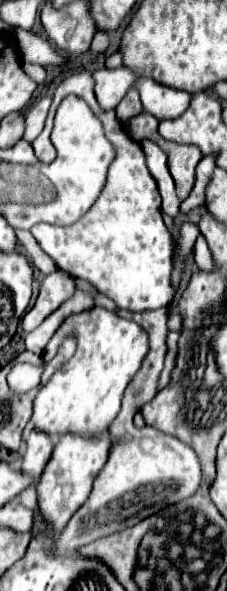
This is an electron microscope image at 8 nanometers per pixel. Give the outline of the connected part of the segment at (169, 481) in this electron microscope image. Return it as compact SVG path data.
M157 308L149 312L137 312L135 316L133 312L119 310L117 314L135 320L149 332L149 336L153 338L151 352L149 358L145 358L141 372L137 372L135 380L131 380L129 388L125 390L121 412L109 426L109 432L113 434L113 452L109 456L109 462L105 464L103 472L97 474L87 502L75 512L75 516L65 526L61 540L57 540L55 552L71 552L73 548L81 548L93 542L95 538L133 526L171 504L191 498L201 484L201 462L189 444L181 442L177 436L165 434L151 426L133 426L133 416L141 410L143 402L149 402L159 390L159 376L167 356L169 310Z

